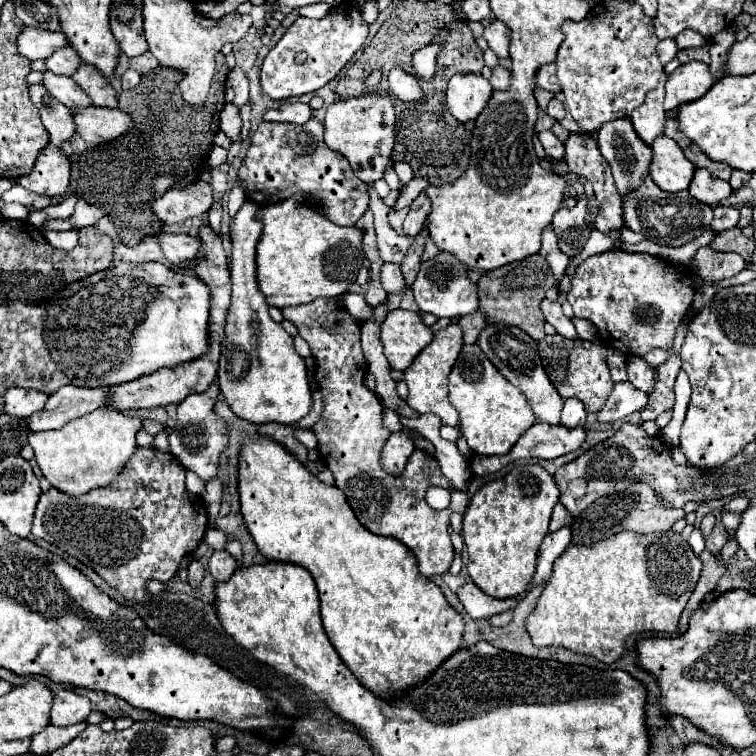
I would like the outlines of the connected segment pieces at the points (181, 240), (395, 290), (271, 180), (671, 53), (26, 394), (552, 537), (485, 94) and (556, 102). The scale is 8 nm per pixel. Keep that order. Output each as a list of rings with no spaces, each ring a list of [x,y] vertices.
[[[162,232],[160,236],[162,252],[170,264],[198,264],[200,260],[200,238],[188,234],[168,234]]]
[[[384,264],[382,266],[382,286],[388,294],[402,294],[408,284],[400,270],[400,264]]]
[[[316,118],[308,120],[308,124],[302,128],[298,128],[294,124],[284,124],[284,122],[262,122],[258,126],[258,130],[252,134],[250,142],[252,144],[238,170],[238,176],[244,182],[248,198],[258,202],[260,206],[268,206],[268,204],[286,200],[290,196],[308,196],[308,198],[314,198],[322,206],[322,212],[326,212],[326,216],[340,226],[354,226],[356,220],[366,212],[366,208],[368,208],[366,184],[352,172],[348,160],[342,154],[332,152],[326,146],[324,126]]]
[[[666,38],[666,40],[660,40],[660,42],[658,42],[656,52],[658,52],[658,56],[660,56],[660,62],[662,62],[662,64],[668,64],[668,62],[676,56],[678,46],[676,46],[676,42],[674,42],[672,38]]]
[[[8,388],[4,394],[4,412],[18,418],[30,418],[46,404],[48,394],[28,388]]]
[[[560,528],[558,532],[552,532],[544,538],[540,550],[538,550],[538,566],[536,566],[536,574],[532,578],[532,584],[528,586],[528,590],[522,594],[522,598],[534,588],[540,586],[544,582],[550,580],[552,576],[552,564],[556,562],[556,558],[570,546],[570,528]]]
[[[454,74],[446,88],[446,104],[458,122],[476,120],[492,98],[492,86],[478,74]]]
[[[552,98],[550,100],[550,104],[548,104],[548,116],[552,116],[554,120],[562,120],[564,116],[566,116],[566,108],[564,108],[564,104],[562,104],[562,100],[560,98]]]

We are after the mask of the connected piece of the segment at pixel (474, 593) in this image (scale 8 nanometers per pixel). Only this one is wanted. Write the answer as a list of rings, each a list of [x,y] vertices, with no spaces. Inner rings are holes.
[[[466,582],[458,590],[458,598],[464,604],[464,610],[468,612],[470,618],[490,618],[494,614],[512,610],[520,600],[520,598],[506,598],[506,600],[492,598],[492,596],[484,594],[474,582]]]

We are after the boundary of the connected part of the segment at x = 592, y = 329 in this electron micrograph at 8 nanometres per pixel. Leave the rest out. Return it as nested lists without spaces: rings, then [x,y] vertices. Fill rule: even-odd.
[[[574,320],[574,326],[576,326],[578,336],[582,340],[594,340],[596,338],[596,326],[590,320]]]

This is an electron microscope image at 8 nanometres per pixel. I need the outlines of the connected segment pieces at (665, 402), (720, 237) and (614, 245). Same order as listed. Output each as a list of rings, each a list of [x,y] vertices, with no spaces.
[[[653,369],[654,373],[654,392],[648,396],[648,408],[642,410],[642,420],[656,420],[662,412],[672,410],[674,406],[674,392],[670,388],[666,388],[658,379],[657,369]]]
[[[736,226],[736,228],[726,230],[726,232],[716,232],[710,246],[716,248],[718,252],[736,252],[748,262],[752,252],[754,252],[754,238],[746,238],[742,234],[742,230]]]
[[[592,228],[590,238],[588,238],[584,250],[580,252],[578,258],[574,258],[574,260],[570,262],[570,268],[568,268],[568,272],[566,272],[564,280],[562,280],[562,290],[568,292],[568,288],[570,288],[570,276],[572,276],[574,268],[576,268],[576,264],[580,264],[582,260],[586,260],[586,258],[590,258],[590,256],[594,256],[594,254],[618,252],[618,250],[622,250],[622,244],[624,244],[624,240],[622,240],[622,230],[620,230],[620,228],[614,228],[614,230],[610,230],[610,232],[600,232],[600,230]]]

